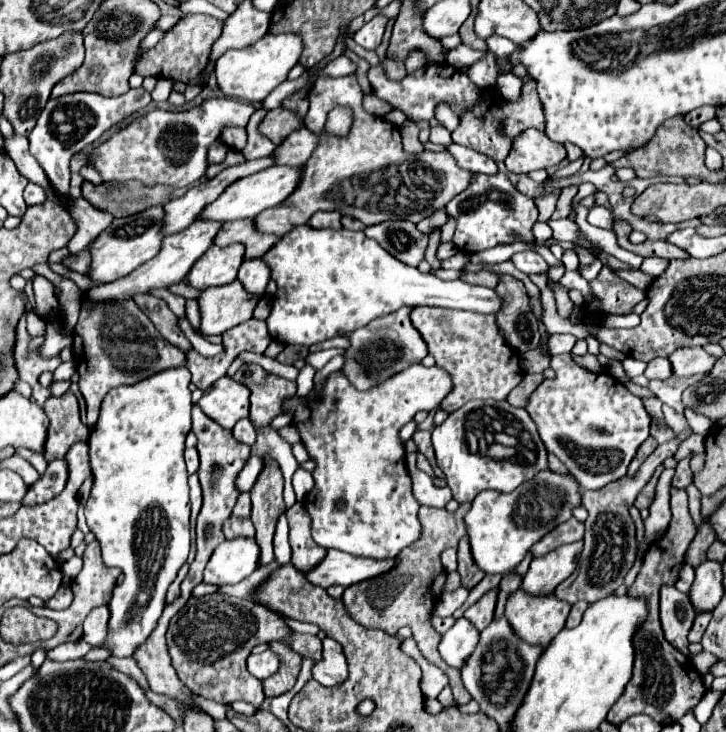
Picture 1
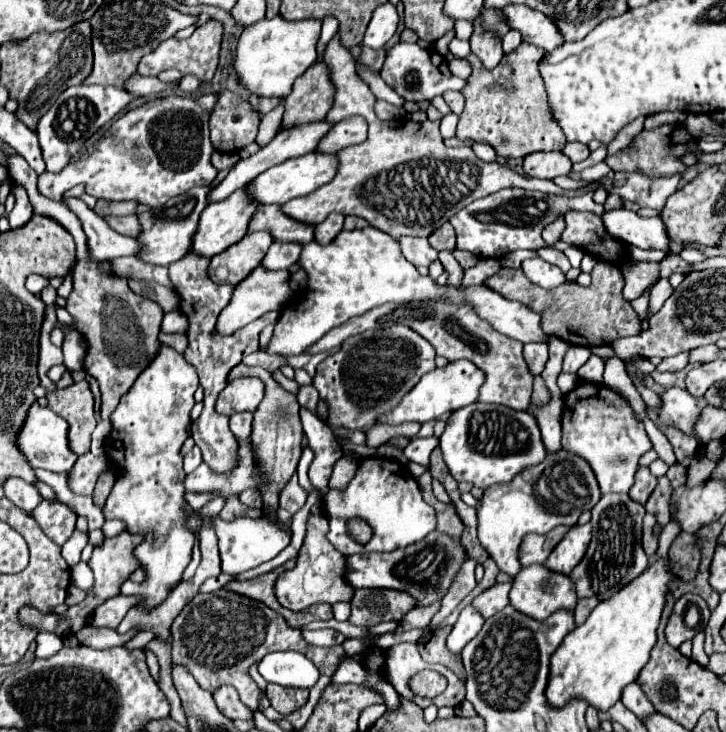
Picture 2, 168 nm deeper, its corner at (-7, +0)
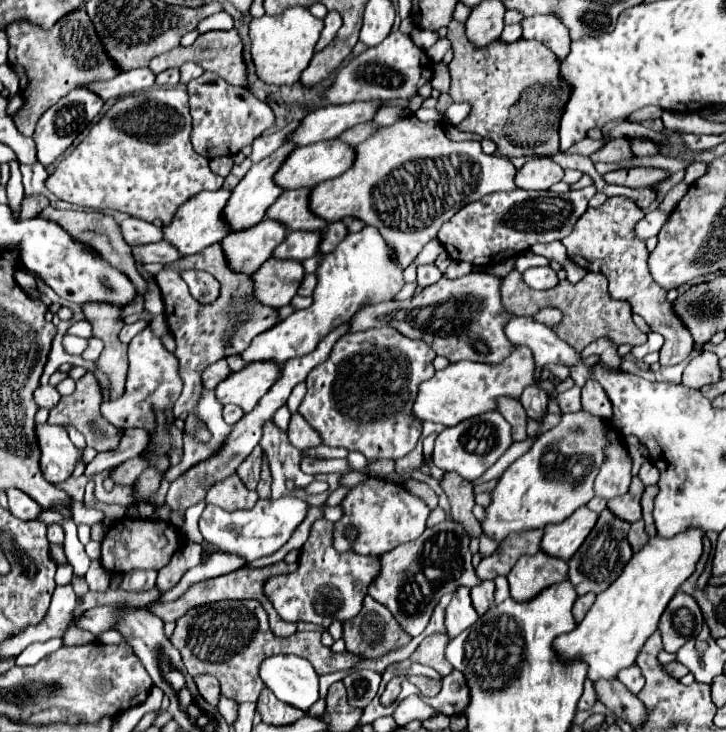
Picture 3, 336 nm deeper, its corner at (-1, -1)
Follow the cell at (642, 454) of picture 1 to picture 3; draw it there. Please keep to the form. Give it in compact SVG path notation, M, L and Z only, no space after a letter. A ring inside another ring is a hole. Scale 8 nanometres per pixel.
M634 475L632 483L630 483L630 489L624 495L620 495L620 497L610 499L608 507L620 519L626 519L626 521L634 523L634 521L642 519L642 507L640 507L642 493L644 493L644 483L638 479L638 475Z

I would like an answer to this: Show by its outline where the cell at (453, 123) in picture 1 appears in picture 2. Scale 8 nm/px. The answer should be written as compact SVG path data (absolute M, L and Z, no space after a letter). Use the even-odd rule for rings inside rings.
M444 92L442 96L444 96L446 104L452 108L454 114L462 114L462 110L464 110L464 96L460 92Z

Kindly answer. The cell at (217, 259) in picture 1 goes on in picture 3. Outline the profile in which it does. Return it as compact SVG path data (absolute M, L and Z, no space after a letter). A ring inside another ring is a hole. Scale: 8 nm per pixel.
M260 221L246 231L226 235L220 245L224 249L230 271L252 275L266 259L270 259L272 249L282 243L284 235L286 227L278 227L278 223L266 221Z

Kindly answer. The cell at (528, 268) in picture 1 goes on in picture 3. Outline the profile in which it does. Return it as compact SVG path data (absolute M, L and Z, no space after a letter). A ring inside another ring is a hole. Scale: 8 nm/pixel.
M530 267L524 273L524 281L532 287L532 289L550 289L558 283L556 273L552 271L552 267Z

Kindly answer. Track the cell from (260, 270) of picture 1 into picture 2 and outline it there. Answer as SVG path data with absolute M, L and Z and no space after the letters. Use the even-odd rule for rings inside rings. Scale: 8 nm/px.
M274 242L268 254L262 260L262 266L268 270L284 270L298 262L302 246L296 242Z

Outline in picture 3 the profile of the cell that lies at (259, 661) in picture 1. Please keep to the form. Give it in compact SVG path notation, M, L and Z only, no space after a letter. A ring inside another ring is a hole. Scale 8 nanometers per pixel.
M270 655L260 665L260 679L272 693L284 701L290 703L302 711L308 711L312 703L318 701L318 673L314 671L312 663L298 655Z

